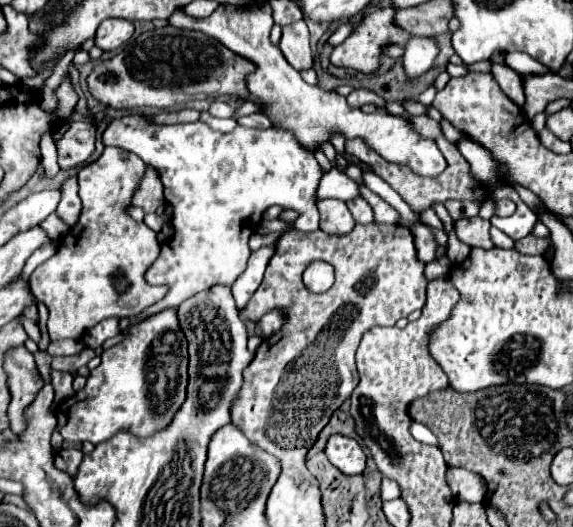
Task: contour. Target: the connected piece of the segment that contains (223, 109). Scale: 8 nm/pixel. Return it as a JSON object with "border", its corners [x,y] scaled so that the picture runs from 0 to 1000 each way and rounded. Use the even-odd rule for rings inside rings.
{"border":[[[373,192],[365,205],[365,214],[368,214],[372,220],[379,224],[400,224],[405,220],[407,226],[410,224],[410,207],[387,192]],[[400,207],[403,214],[401,218]]]}

